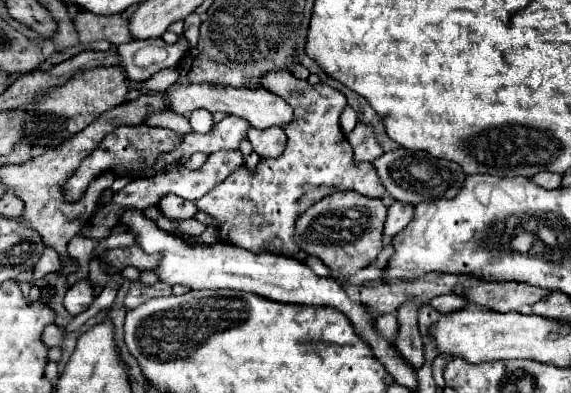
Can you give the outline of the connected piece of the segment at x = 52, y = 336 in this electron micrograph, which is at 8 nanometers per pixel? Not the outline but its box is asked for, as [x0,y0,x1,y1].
[42,324,66,346]

